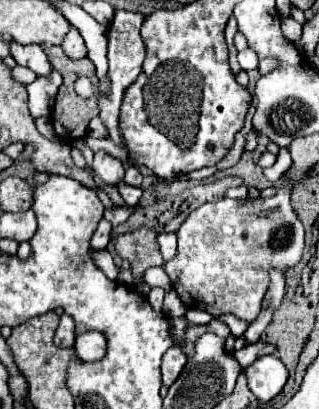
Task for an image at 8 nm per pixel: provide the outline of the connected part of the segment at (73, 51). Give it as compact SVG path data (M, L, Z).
M70 30L70 32L66 34L64 42L62 42L62 50L64 50L64 54L66 54L68 58L72 58L72 60L84 58L84 56L86 56L86 44L84 44L80 32Z

